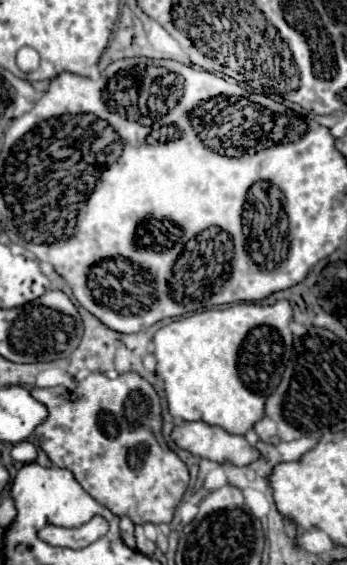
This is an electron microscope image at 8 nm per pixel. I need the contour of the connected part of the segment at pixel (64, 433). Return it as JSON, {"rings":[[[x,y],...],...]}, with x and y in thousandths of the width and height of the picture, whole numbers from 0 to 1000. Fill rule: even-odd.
{"rings":[[[386,658],[346,662],[329,673],[305,669],[300,662],[254,662],[225,676],[213,694],[190,690],[184,683],[161,683],[104,687],[92,690],[92,701],[144,729],[138,743],[98,761],[98,772],[110,775],[115,793],[167,828],[202,832],[225,857],[334,913],[369,913],[386,927],[496,924],[501,903],[542,864],[542,828],[450,772],[467,758],[461,704],[432,676]]]}

